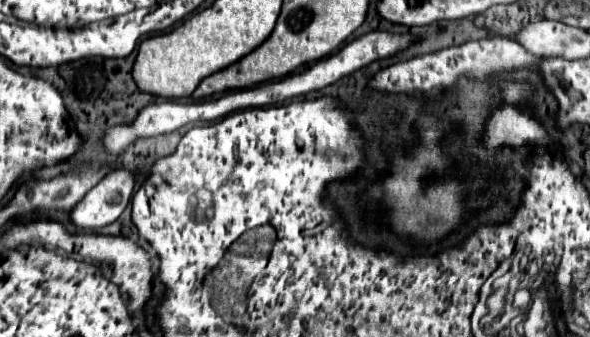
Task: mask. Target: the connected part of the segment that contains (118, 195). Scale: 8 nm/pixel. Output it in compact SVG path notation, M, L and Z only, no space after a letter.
M121 167L107 173L73 209L71 219L83 229L99 229L113 223L127 207L135 187L135 173Z

